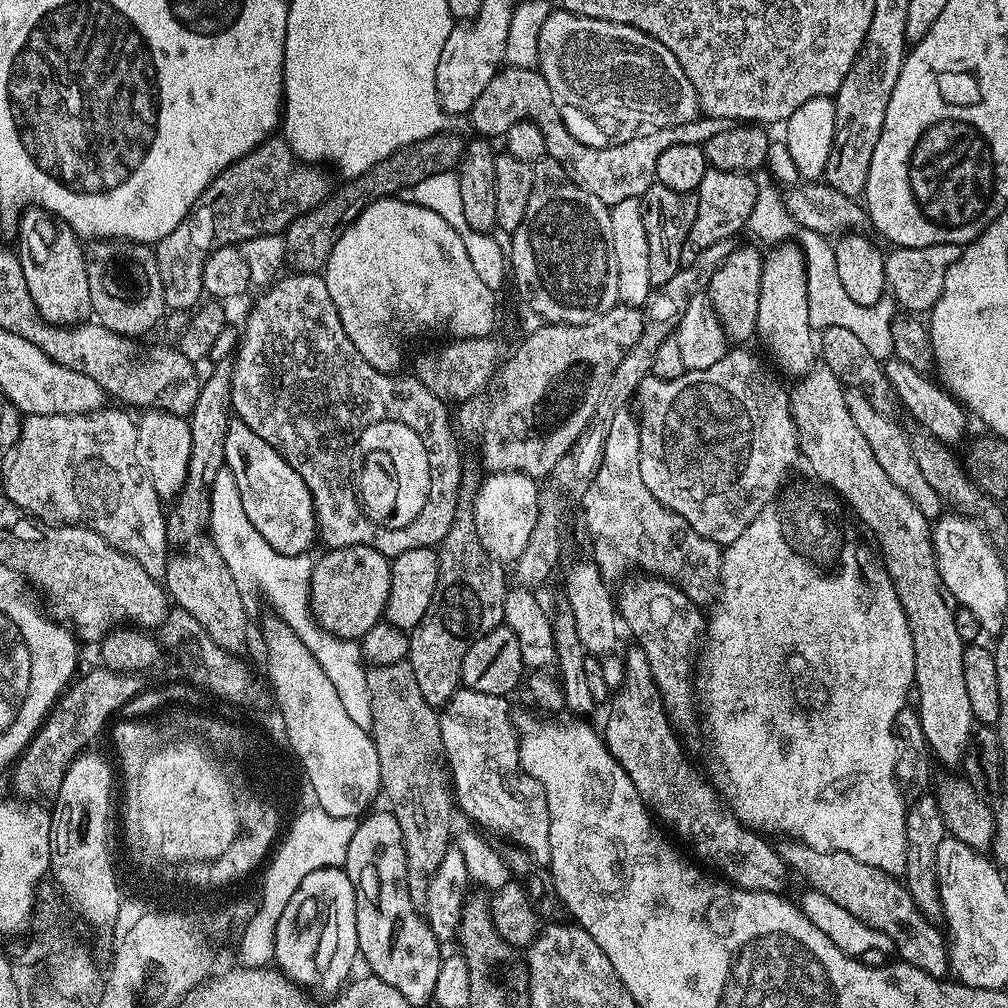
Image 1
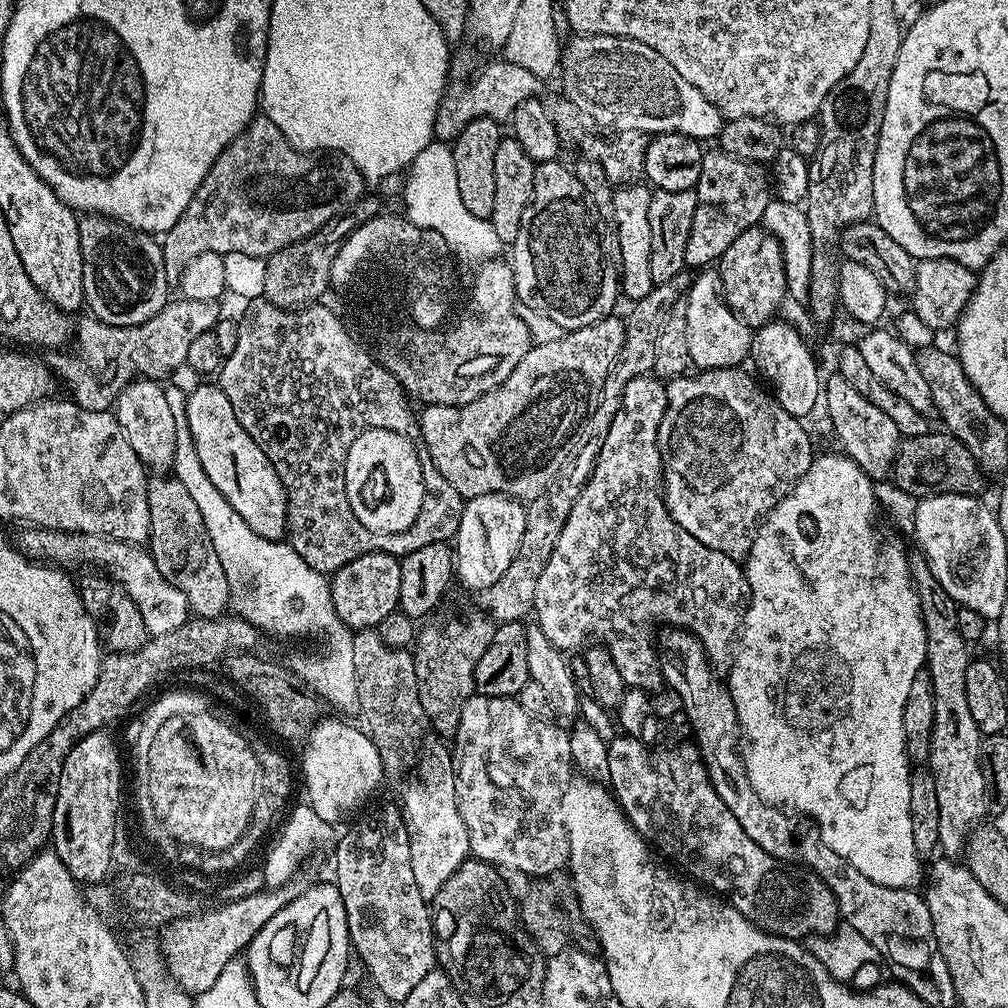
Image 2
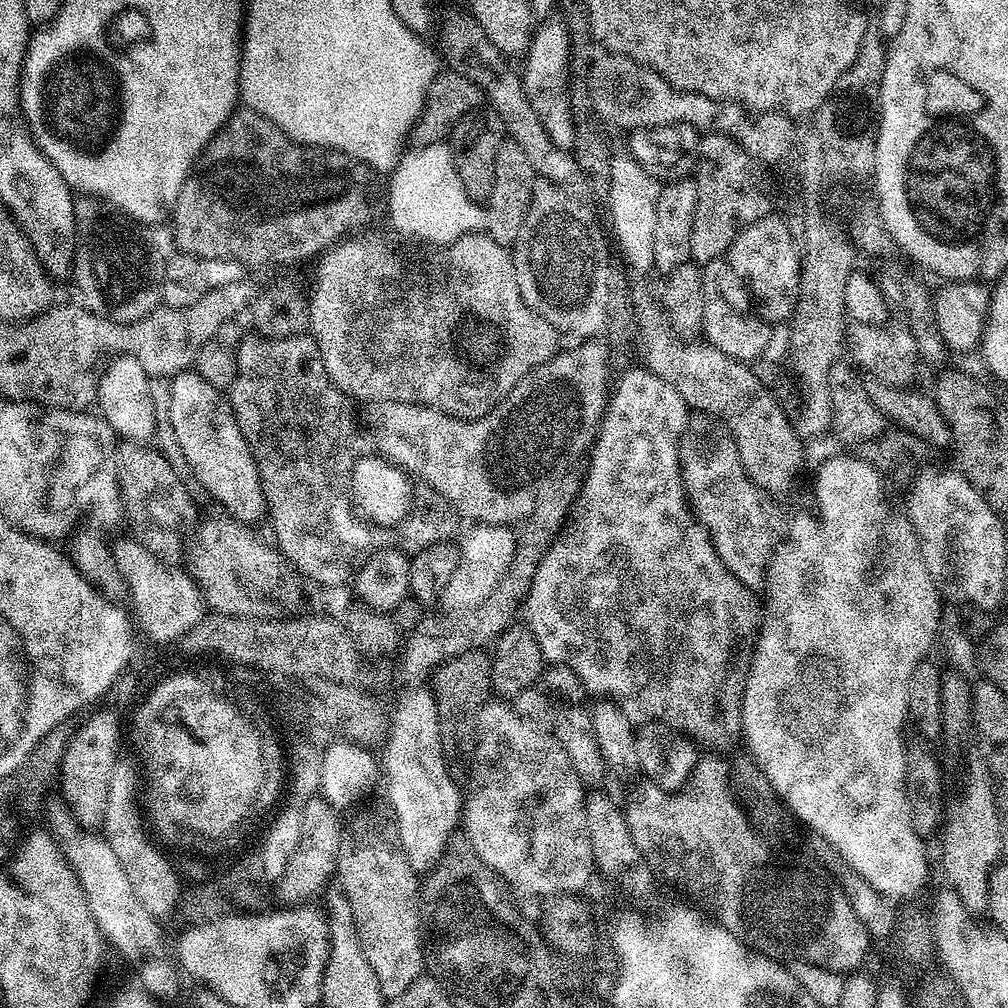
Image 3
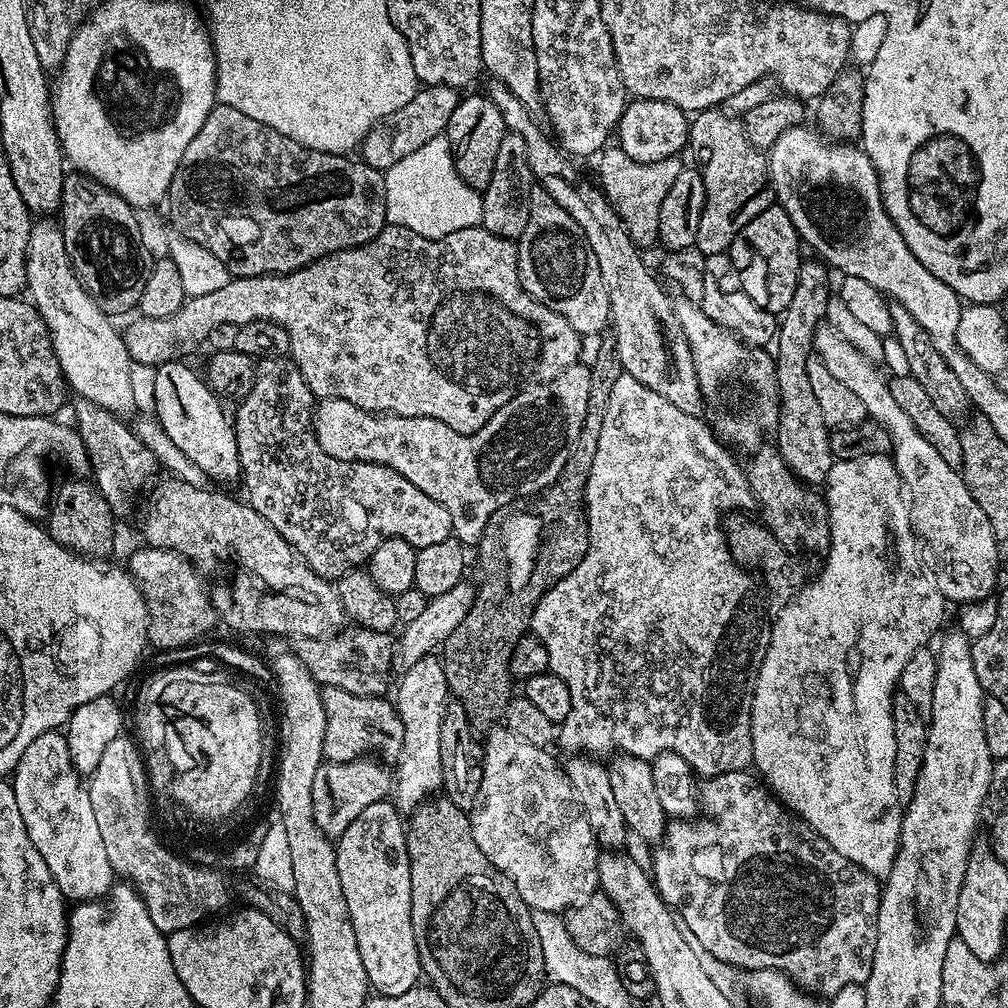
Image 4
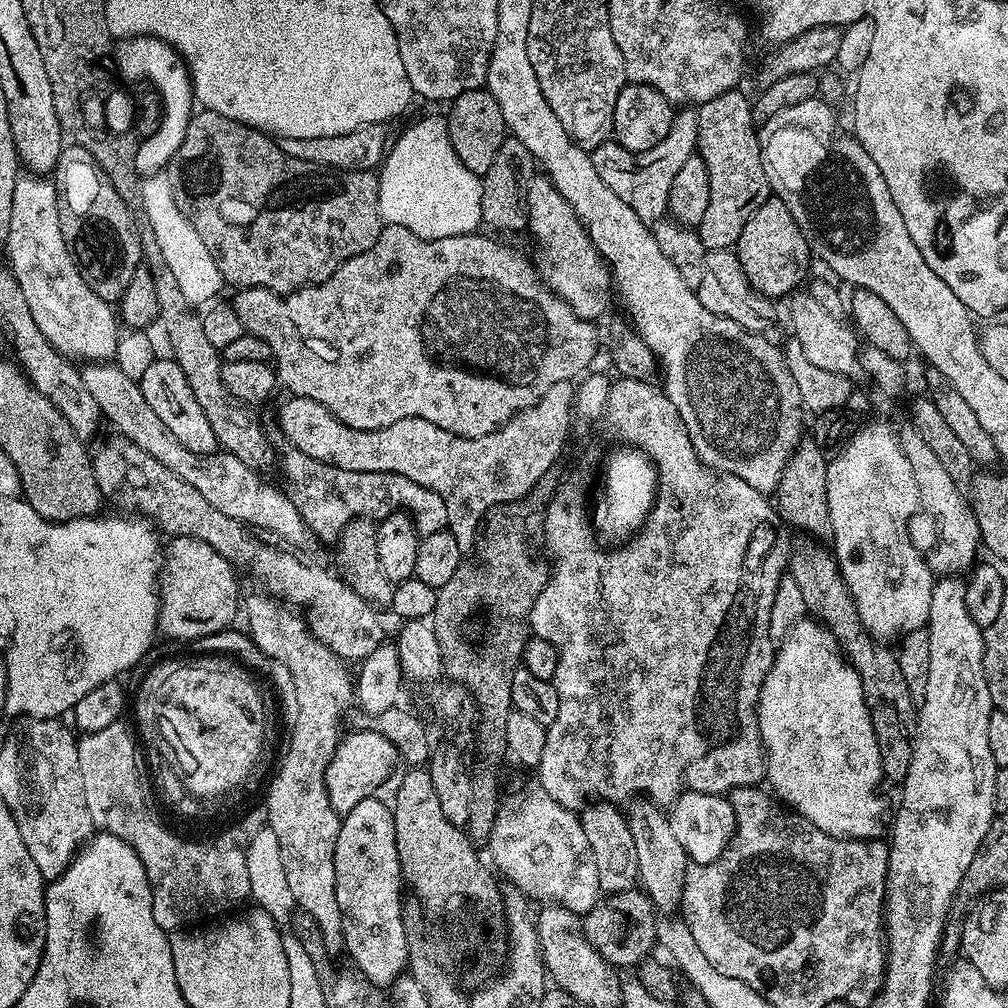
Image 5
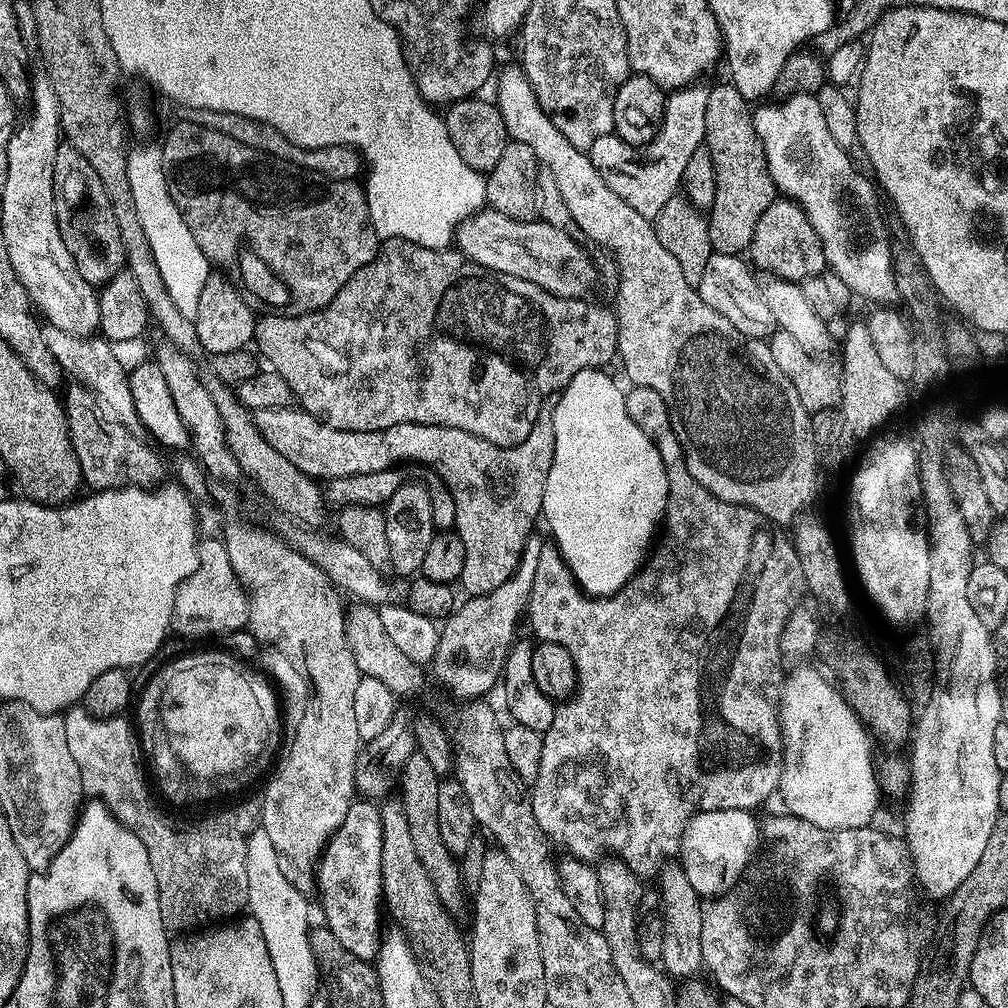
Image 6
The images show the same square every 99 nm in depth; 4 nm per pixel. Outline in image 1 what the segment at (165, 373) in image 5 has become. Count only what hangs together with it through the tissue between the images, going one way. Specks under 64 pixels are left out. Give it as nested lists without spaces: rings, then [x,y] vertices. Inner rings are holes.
[[[232,418],[228,424],[224,463],[237,483],[246,517],[278,554],[302,555],[309,551],[312,543],[317,543],[316,511],[310,490],[306,482],[302,482],[302,474],[239,418]]]

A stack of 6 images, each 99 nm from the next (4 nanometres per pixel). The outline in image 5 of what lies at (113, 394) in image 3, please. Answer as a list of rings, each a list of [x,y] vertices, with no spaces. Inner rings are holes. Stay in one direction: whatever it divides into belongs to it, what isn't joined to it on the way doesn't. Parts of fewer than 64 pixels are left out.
[[[20,174],[16,177],[16,185],[14,186],[14,206],[10,210],[10,230],[8,231],[8,239],[6,241],[8,247],[8,260],[10,263],[10,271],[16,277],[18,285],[22,288],[23,297],[26,298],[27,305],[34,316],[34,321],[38,324],[38,329],[42,330],[42,334],[46,336],[53,347],[57,349],[63,356],[69,358],[77,358],[81,356],[84,362],[108,362],[115,357],[116,343],[118,341],[118,333],[116,334],[116,324],[118,325],[118,316],[114,311],[113,305],[109,301],[98,298],[98,294],[94,294],[94,290],[90,290],[90,286],[86,286],[86,282],[80,273],[80,267],[76,264],[76,259],[72,257],[72,251],[68,249],[68,243],[62,238],[62,226],[58,222],[58,202],[56,201],[56,185],[51,179],[45,178],[40,174]]]

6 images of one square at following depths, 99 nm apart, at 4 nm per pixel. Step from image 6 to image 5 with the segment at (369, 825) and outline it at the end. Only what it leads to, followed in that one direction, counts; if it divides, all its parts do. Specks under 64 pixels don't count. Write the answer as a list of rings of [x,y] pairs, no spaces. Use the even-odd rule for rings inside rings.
[[[366,798],[366,802],[358,802],[354,810],[343,813],[338,842],[334,846],[334,882],[338,894],[338,906],[342,914],[342,930],[344,931],[343,947],[348,948],[351,963],[370,982],[374,982],[381,990],[395,985],[401,976],[405,975],[408,967],[408,935],[404,925],[405,897],[400,897],[402,873],[398,846],[396,845],[396,831],[392,809],[385,801]]]

